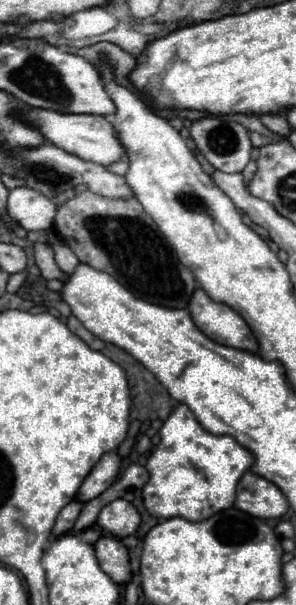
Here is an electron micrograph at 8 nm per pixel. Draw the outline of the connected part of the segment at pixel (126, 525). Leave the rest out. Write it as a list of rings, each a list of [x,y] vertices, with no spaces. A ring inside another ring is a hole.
[[[124,498],[106,504],[98,514],[98,526],[118,538],[130,536],[140,524],[138,510]]]

